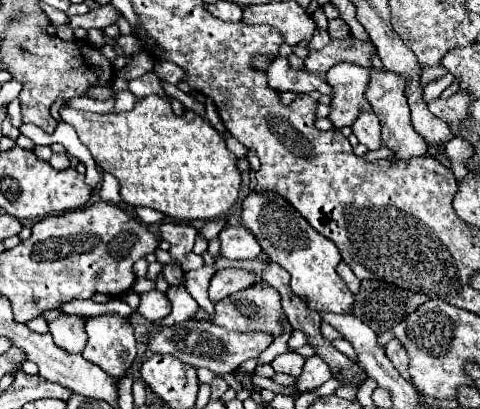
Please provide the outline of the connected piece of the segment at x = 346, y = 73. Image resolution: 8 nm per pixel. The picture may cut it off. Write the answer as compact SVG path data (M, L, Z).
M335 65L327 71L327 83L331 85L331 105L329 121L335 129L351 127L359 113L371 111L367 99L363 97L369 81L369 73L359 65Z

